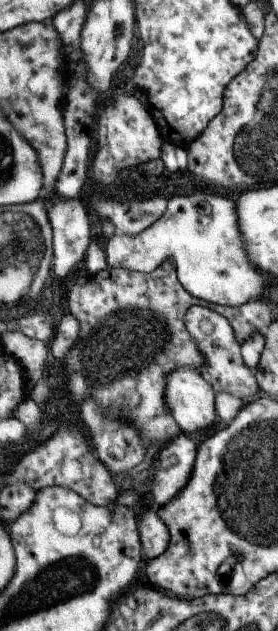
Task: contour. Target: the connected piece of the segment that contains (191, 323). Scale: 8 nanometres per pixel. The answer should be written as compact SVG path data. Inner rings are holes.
M191 306L183 315L185 330L189 332L191 340L195 342L199 354L203 356L203 366L199 370L200 375L211 385L215 394L227 392L231 396L237 396L239 400L247 402L259 389L252 372L244 366L240 355L240 344L237 344L229 322L216 312L205 307ZM205 319L211 324L211 333L205 334L199 327L199 322Z

